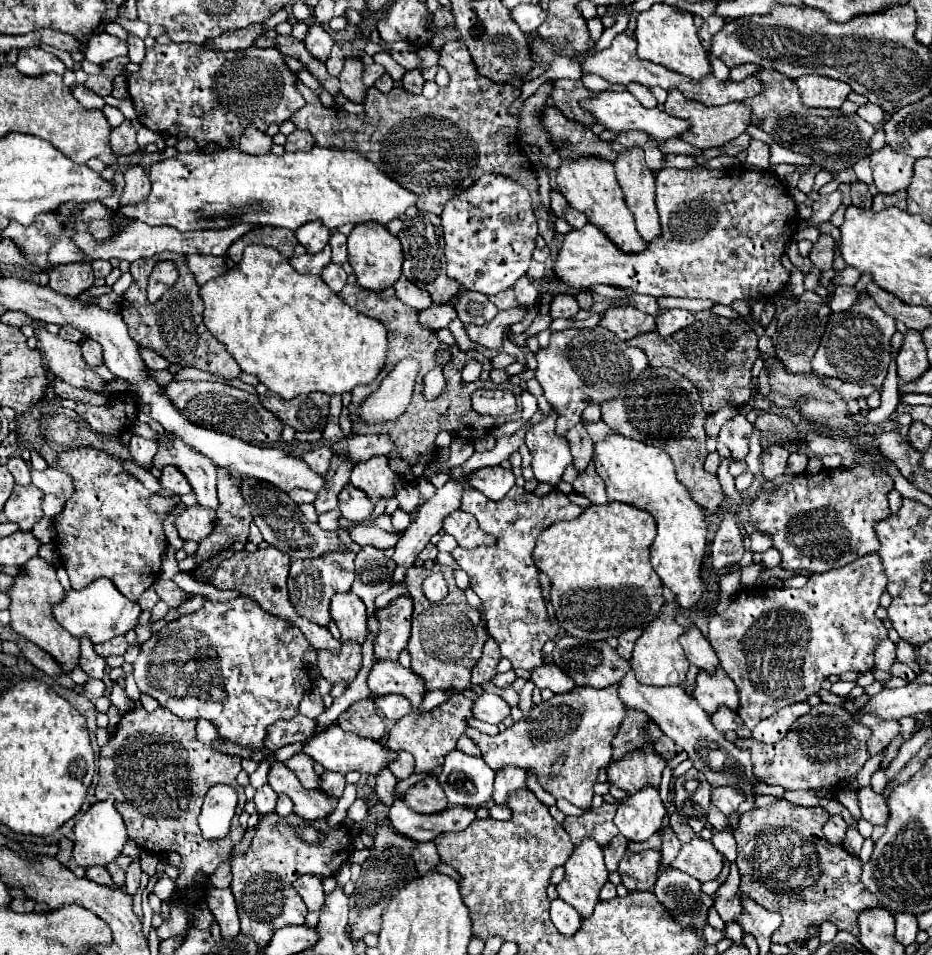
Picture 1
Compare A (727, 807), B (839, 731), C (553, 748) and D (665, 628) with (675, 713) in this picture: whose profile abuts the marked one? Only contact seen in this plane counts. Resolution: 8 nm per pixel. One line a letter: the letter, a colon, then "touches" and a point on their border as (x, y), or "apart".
A: touches (733, 789)
B: touches (750, 759)
C: touches (620, 697)
D: touches (651, 684)

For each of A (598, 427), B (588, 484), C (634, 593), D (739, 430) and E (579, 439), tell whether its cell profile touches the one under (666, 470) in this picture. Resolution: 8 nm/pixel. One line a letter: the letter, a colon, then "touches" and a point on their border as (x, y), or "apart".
A: touches (603, 438)
B: touches (601, 479)
C: touches (654, 537)
D: apart
E: touches (593, 451)

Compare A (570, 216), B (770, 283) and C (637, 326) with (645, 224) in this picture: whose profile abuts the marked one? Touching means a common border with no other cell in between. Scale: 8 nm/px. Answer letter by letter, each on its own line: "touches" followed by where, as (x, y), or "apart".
A: apart
B: touches (656, 210)
C: apart

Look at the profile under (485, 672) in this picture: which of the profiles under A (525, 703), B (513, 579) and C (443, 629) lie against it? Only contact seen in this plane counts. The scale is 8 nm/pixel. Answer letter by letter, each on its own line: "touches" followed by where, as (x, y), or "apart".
A: apart
B: touches (497, 645)
C: touches (477, 660)

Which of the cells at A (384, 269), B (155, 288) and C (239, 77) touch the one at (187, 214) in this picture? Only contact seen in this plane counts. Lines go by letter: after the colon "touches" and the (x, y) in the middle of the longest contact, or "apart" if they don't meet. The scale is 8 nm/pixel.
A: touches (372, 221)
B: apart
C: touches (229, 147)

